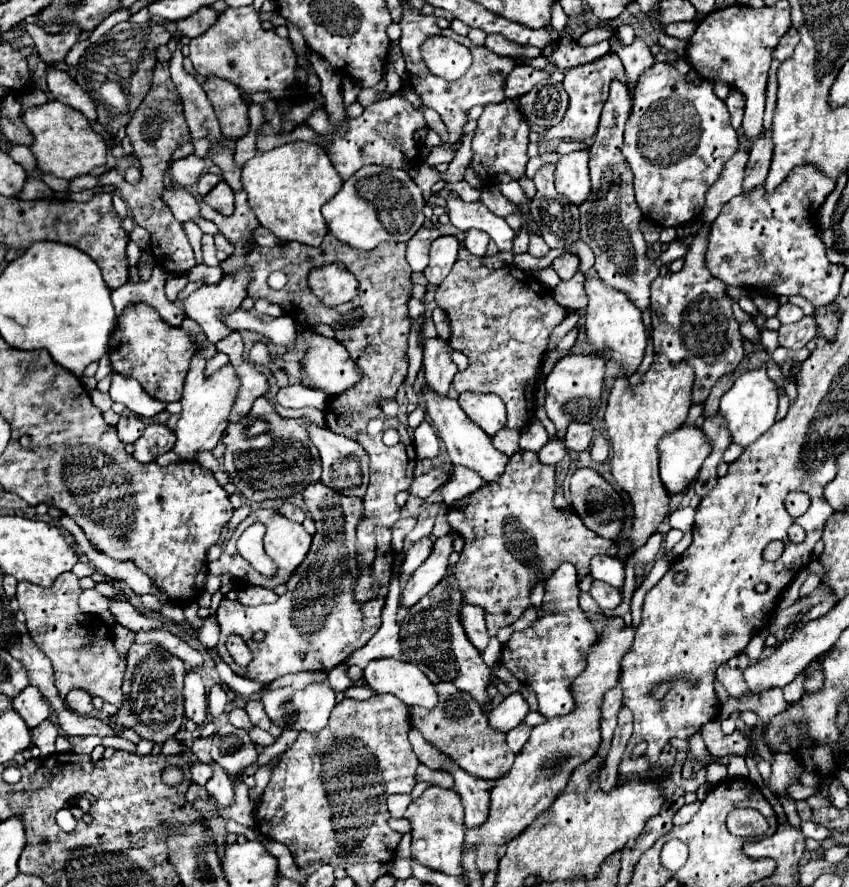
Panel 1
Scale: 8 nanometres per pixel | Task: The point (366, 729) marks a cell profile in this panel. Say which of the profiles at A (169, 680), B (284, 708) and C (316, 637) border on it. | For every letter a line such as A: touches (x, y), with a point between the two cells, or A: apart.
A: apart
B: touches (323, 727)
C: apart

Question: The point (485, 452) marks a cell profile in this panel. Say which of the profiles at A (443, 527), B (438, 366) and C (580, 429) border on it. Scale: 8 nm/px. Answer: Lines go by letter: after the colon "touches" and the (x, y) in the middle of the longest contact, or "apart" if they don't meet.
A: apart
B: touches (434, 392)
C: apart

